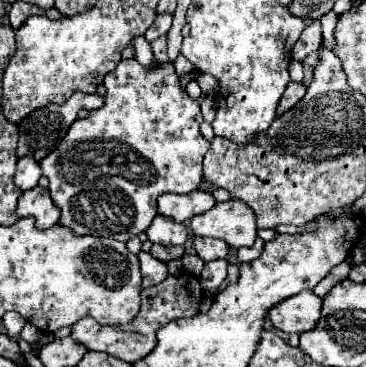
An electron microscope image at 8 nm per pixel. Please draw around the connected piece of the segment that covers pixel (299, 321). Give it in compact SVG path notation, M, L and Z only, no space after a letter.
M299 292L285 302L279 302L269 310L269 320L275 328L291 334L291 332L307 332L313 330L319 320L321 298L313 292Z

